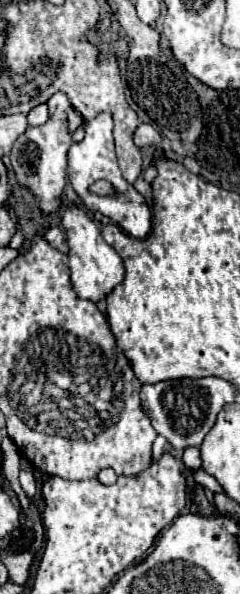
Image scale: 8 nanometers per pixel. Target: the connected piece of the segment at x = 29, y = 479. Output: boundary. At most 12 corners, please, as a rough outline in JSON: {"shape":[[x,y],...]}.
{"shape":[[20,470],[20,485],[32,499],[37,481],[32,471]]}

